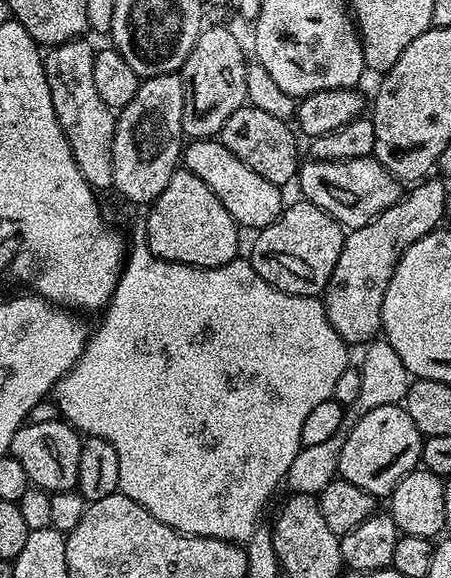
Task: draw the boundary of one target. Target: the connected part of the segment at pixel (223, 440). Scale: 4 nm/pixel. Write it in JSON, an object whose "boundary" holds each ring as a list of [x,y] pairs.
{"boundary":[[[138,238],[134,244],[132,241],[131,247],[128,249],[125,266],[121,269],[121,277],[115,286],[113,297],[109,299],[108,306],[103,309],[102,316],[105,317],[102,318],[101,325],[97,328],[97,333],[94,336],[92,333],[88,337],[83,354],[75,362],[73,369],[53,388],[51,398],[57,403],[58,413],[68,423],[72,424],[78,433],[84,434],[86,437],[98,436],[107,442],[111,442],[111,446],[115,446],[115,454],[119,454],[119,491],[127,498],[139,502],[139,506],[143,506],[143,510],[155,514],[155,518],[159,518],[159,522],[163,522],[167,526],[171,526],[188,536],[206,536],[207,538],[219,538],[220,540],[228,540],[230,542],[249,541],[253,536],[253,529],[258,527],[259,520],[257,520],[257,515],[260,514],[261,507],[272,498],[273,491],[277,487],[282,487],[287,470],[295,460],[295,454],[303,446],[301,431],[303,430],[304,419],[307,418],[308,414],[311,414],[311,410],[315,410],[315,406],[319,406],[319,402],[327,402],[333,399],[335,382],[339,382],[339,377],[342,376],[343,370],[350,367],[351,364],[351,360],[349,360],[350,345],[346,344],[341,335],[337,333],[335,326],[331,326],[324,303],[318,297],[287,294],[283,290],[263,282],[263,278],[259,278],[259,274],[255,274],[255,270],[250,266],[248,259],[238,258],[218,268],[196,268],[190,264],[180,264],[179,262],[171,262],[170,260],[159,258],[152,252],[144,239]]]}

